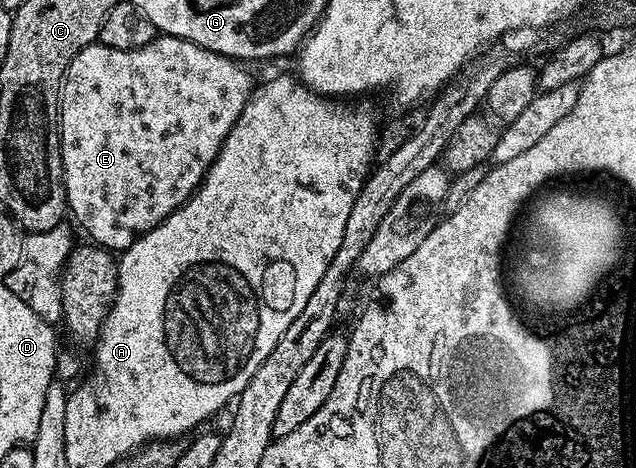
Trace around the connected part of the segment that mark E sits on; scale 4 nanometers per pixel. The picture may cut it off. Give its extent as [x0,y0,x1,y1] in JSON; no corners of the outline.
[59,34,255,253]

